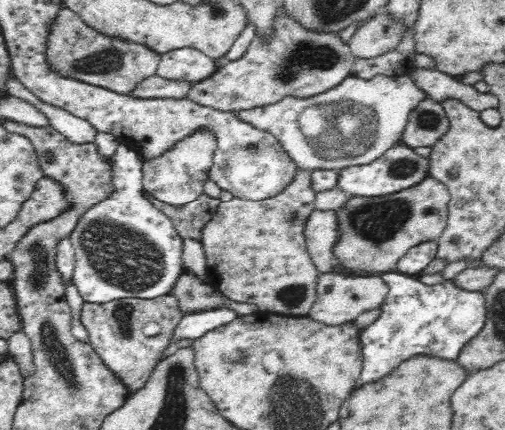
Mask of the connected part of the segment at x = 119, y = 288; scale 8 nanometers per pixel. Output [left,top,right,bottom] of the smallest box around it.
[70,145,186,305]

